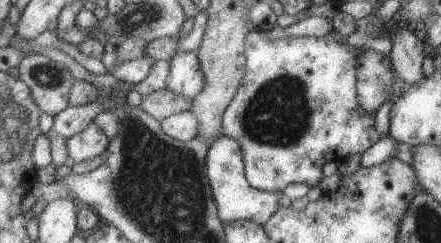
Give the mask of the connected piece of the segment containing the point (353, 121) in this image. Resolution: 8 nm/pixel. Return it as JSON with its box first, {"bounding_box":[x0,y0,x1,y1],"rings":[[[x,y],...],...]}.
{"bounding_box":[222,29,379,191],"rings":[[[334,29],[321,38],[300,36],[269,41],[261,34],[250,30],[245,37],[246,69],[241,88],[223,111],[222,134],[240,144],[244,177],[254,189],[281,191],[289,183],[316,186],[326,162],[339,164],[347,156],[360,154],[379,139],[373,125],[374,114],[366,113],[356,95],[356,58],[362,48],[355,49],[343,44],[343,37]]]}

